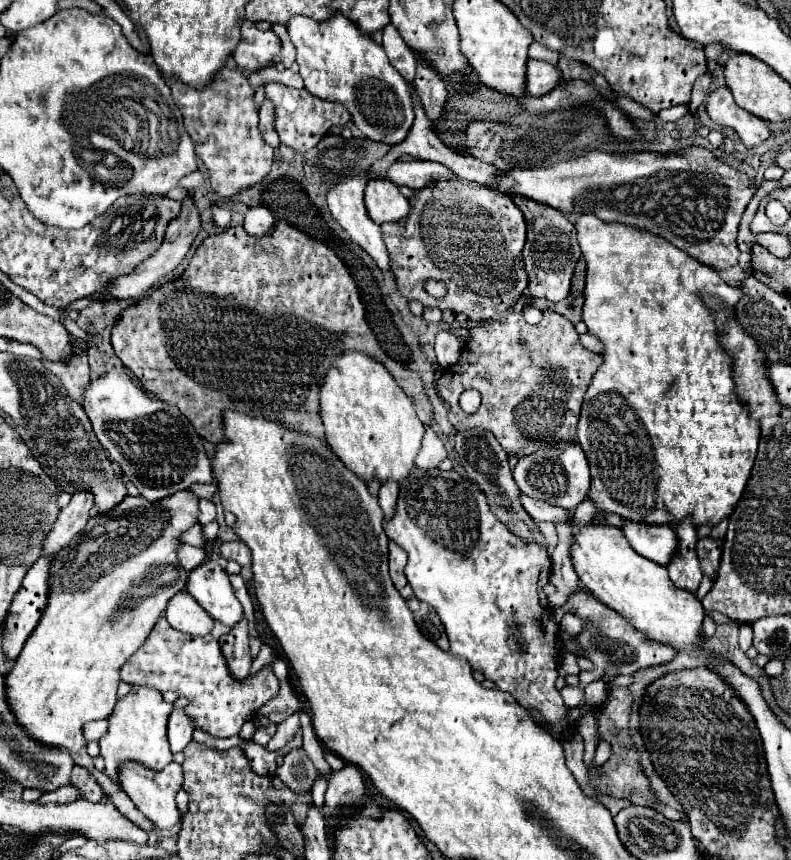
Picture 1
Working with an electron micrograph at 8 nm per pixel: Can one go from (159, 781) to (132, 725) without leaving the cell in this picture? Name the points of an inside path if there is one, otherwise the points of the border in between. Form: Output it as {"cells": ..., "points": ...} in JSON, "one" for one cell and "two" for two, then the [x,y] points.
{"cells":"two","points":[[121,787],[121,767],[128,766],[129,763],[139,764],[141,767],[146,767],[153,771],[162,771],[170,762],[173,762]]}

